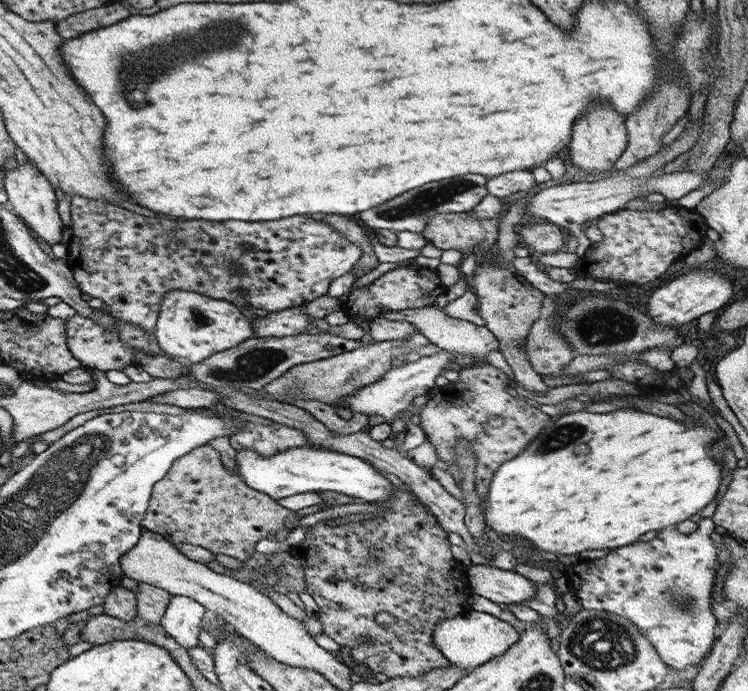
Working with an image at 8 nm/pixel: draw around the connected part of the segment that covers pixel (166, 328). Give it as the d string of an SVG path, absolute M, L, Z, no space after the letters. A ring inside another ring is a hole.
M187 291L165 295L155 324L159 348L174 359L198 365L214 354L234 349L240 342L254 337L252 321L231 302Z

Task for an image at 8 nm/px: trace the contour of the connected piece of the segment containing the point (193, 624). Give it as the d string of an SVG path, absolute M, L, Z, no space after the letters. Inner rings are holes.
M170 596L170 604L159 624L180 646L200 646L200 622L207 608L186 596Z

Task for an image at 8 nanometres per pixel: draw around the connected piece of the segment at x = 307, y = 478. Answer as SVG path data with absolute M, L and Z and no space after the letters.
M313 446L288 448L274 455L260 455L258 451L240 449L236 453L236 470L250 488L268 494L276 501L296 494L334 491L374 504L389 500L396 489L374 466L361 458Z

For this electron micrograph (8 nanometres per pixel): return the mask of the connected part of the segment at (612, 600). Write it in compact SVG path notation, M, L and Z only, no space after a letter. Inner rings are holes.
M706 518L696 523L695 528L686 534L676 528L666 528L650 541L636 541L612 549L604 557L581 560L569 570L571 590L584 609L612 613L636 624L640 633L654 645L666 666L681 672L690 665L698 665L710 654L717 638L714 630L718 620L711 604L716 571L720 568L720 565L715 568L718 554L711 538L715 529L713 519Z

